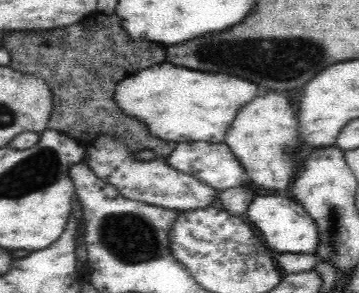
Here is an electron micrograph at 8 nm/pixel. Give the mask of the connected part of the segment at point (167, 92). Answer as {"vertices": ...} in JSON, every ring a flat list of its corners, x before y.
{"vertices":[[172,63,152,65,150,69,142,69,132,77,126,77,116,83,112,99,116,101,116,107,130,119,140,121,144,129,152,137,158,137,162,141,172,143,184,143,184,141,210,141,210,143,224,143,226,133,232,127,232,119,236,119,238,111,252,101,258,95,258,85,252,81,244,81,238,77,222,75,222,73,196,73,184,67,174,67]]}

